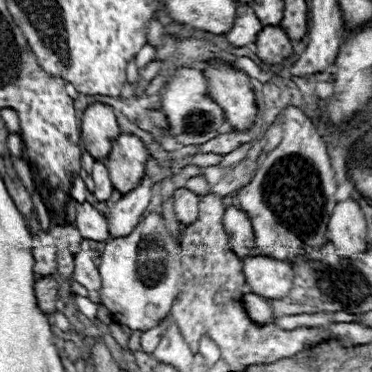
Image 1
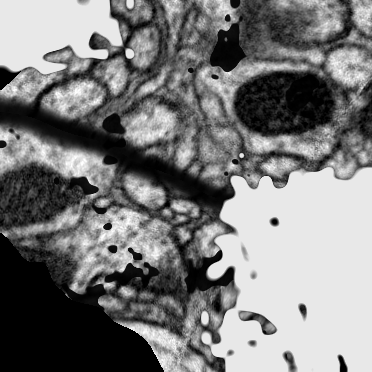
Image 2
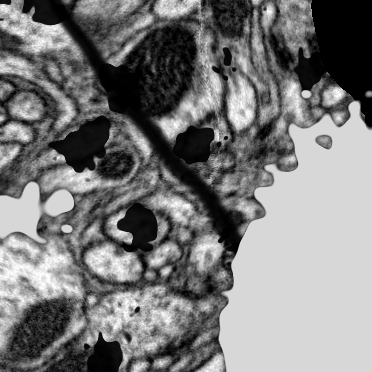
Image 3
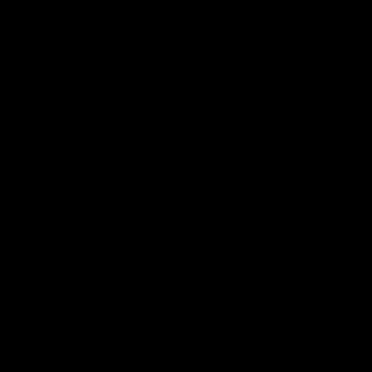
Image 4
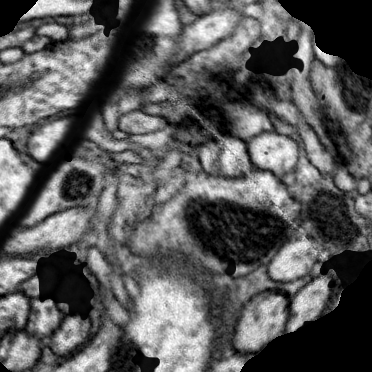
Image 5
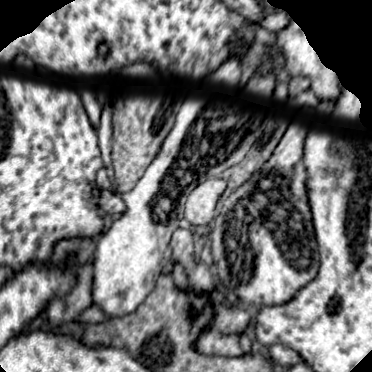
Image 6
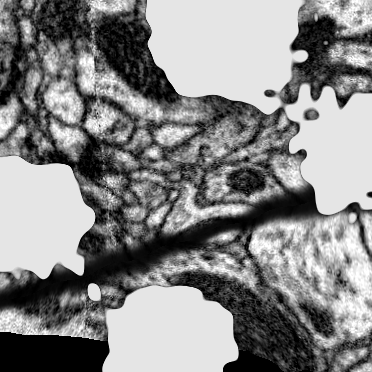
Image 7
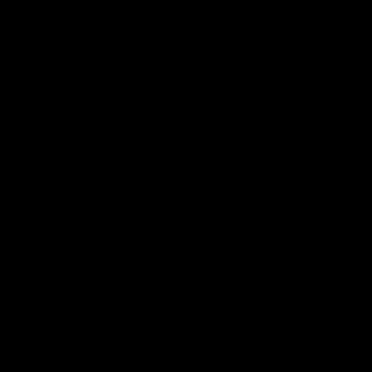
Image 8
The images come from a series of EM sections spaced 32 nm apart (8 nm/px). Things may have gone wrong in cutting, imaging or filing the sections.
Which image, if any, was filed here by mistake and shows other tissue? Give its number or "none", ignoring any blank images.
6

